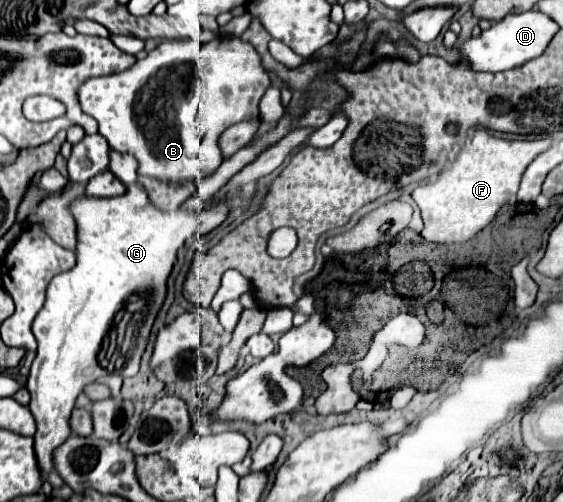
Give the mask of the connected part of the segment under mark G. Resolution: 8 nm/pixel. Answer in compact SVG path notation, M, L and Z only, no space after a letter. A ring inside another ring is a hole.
M135 184L129 186L123 196L83 196L71 204L71 212L77 220L77 264L71 270L55 276L47 286L45 306L33 322L33 334L37 338L39 348L31 366L31 374L27 378L27 390L31 392L29 410L37 420L37 432L33 436L35 456L43 480L47 480L49 472L55 470L55 448L73 434L69 420L75 408L75 400L85 390L85 386L107 374L117 372L119 376L129 378L139 372L141 356L147 348L151 328L167 296L167 280L177 262L179 248L197 232L209 234L211 230L221 226L233 212L247 212L253 196L255 190L235 190L219 200L205 202L201 212L189 212L183 208L161 210L149 200L145 188L141 184Z

